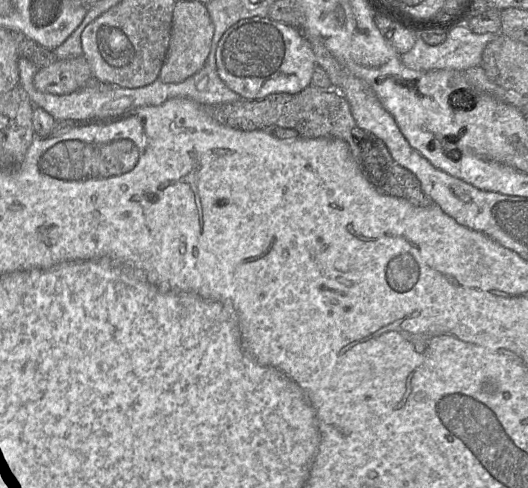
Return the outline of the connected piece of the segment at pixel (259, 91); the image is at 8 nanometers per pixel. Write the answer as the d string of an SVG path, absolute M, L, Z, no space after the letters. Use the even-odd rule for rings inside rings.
M269 17L238 21L228 28L216 50L219 77L234 92L246 99L263 99L274 93L296 94L311 84L316 60L302 32Z

